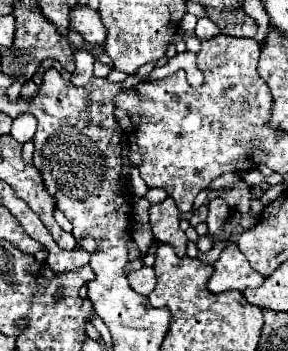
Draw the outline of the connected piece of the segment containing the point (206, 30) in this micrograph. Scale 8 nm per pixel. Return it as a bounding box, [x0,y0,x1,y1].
[195,17,221,39]

